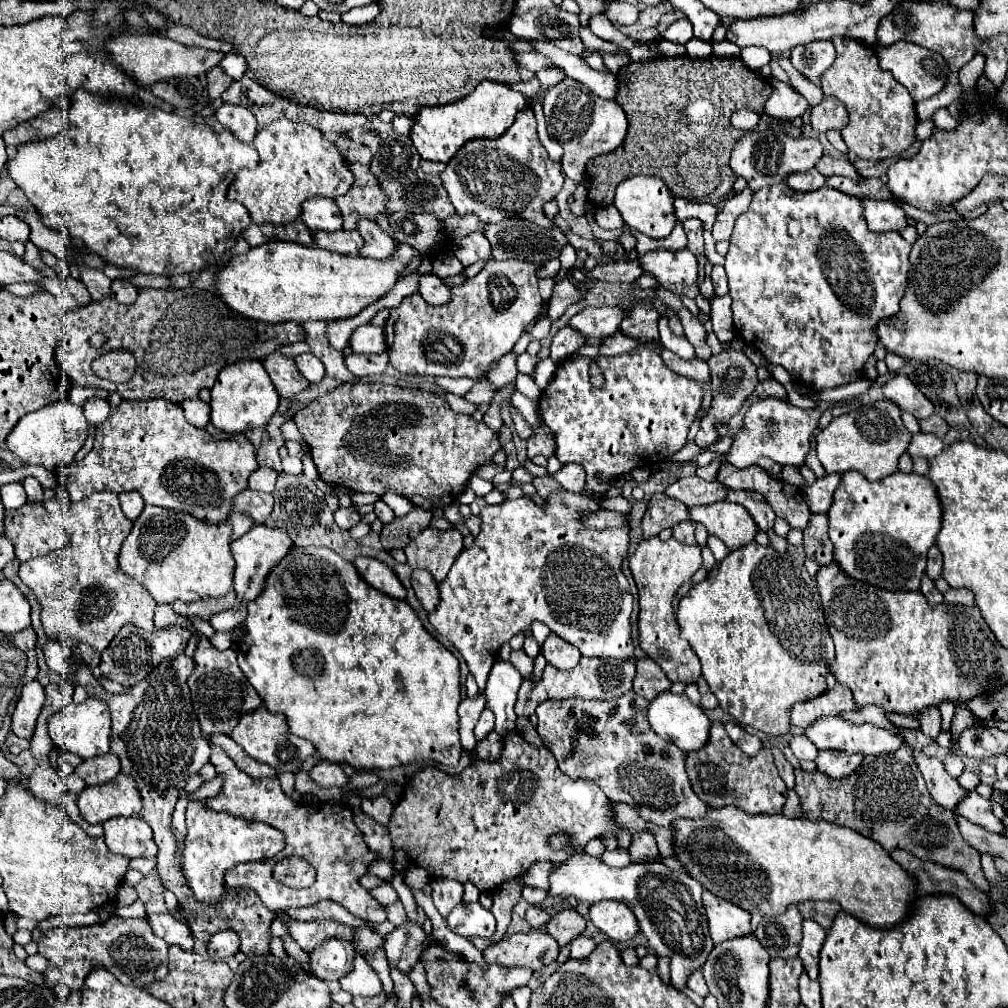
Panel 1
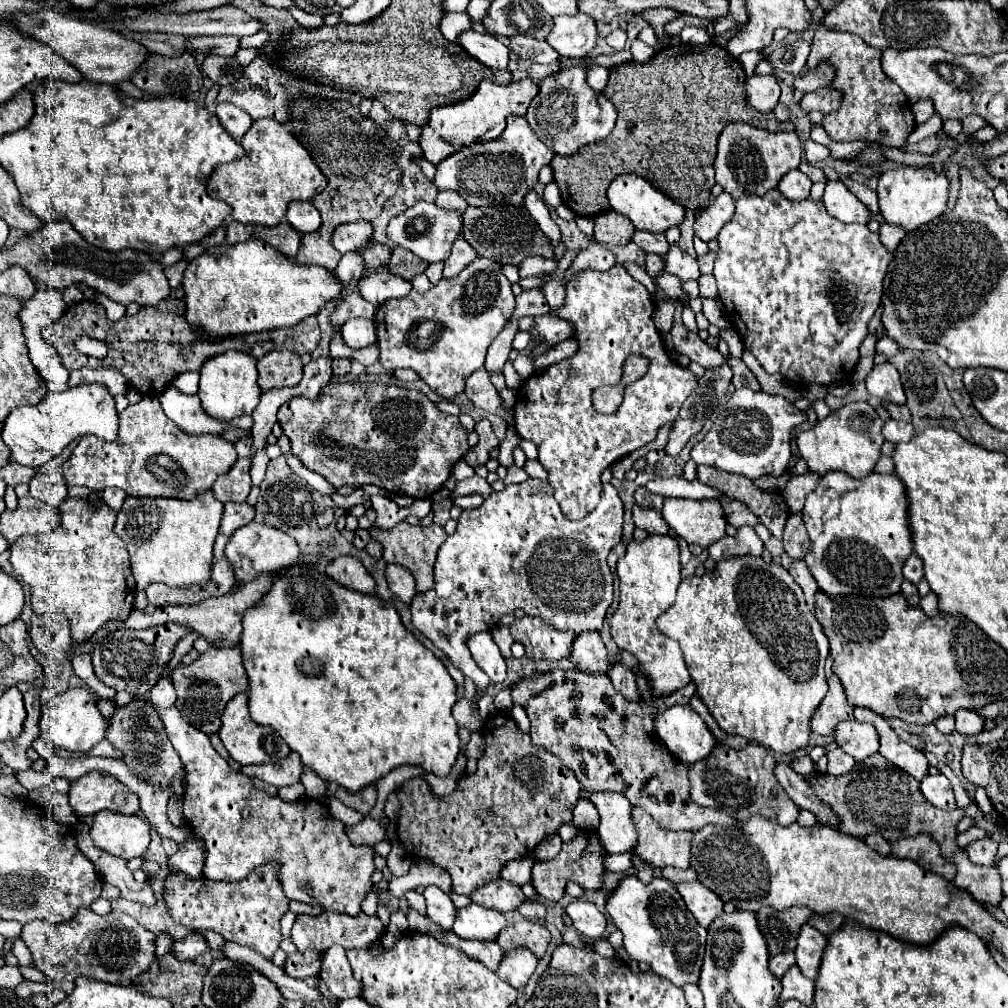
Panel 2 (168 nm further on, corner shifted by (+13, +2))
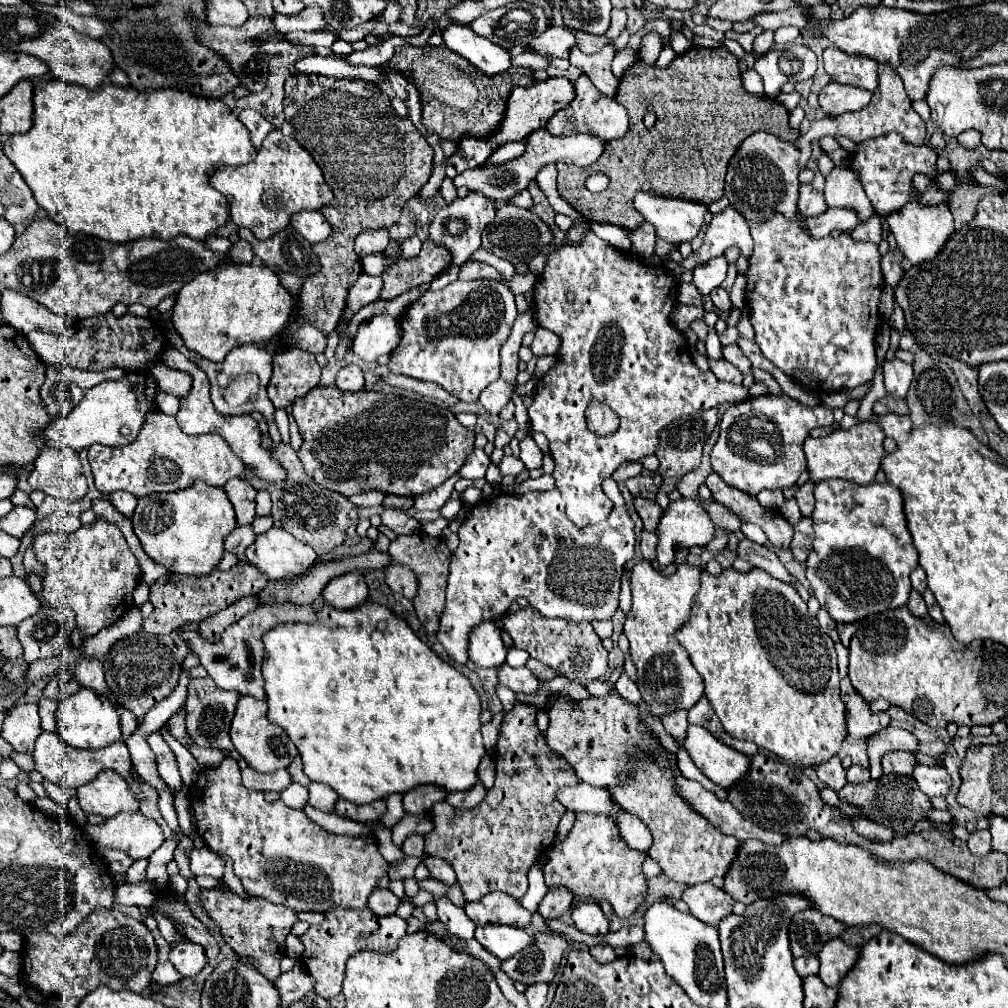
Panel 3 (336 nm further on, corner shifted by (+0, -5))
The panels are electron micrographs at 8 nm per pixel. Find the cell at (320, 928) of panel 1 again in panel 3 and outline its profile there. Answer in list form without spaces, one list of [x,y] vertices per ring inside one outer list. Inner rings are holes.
[[[333,908],[325,914],[325,922],[317,926],[309,926],[309,930],[301,936],[301,942],[305,946],[301,962],[305,968],[315,976],[315,992],[323,996],[325,1000],[337,996],[341,992],[345,962],[349,956],[361,950],[375,950],[375,952],[391,952],[397,948],[397,940],[405,936],[407,922],[399,916],[375,916],[369,908],[365,910],[345,910],[345,908]]]

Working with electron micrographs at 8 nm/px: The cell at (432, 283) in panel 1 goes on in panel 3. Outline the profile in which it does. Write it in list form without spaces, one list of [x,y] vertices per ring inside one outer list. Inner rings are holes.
[[[361,274],[359,280],[355,282],[355,286],[349,288],[347,306],[343,310],[343,316],[349,316],[349,312],[357,312],[367,304],[377,302],[381,298],[381,288],[383,288],[381,278],[371,278],[367,274]]]

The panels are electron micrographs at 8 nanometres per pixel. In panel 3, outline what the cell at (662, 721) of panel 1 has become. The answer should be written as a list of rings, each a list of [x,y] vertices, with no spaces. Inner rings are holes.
[[[689,726],[683,746],[689,752],[693,764],[721,788],[729,788],[729,784],[741,778],[749,766],[747,756],[721,744],[703,726]]]

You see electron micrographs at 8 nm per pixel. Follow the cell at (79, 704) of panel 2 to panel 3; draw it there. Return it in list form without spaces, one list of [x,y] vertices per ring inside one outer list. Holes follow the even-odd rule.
[[[81,688],[77,694],[63,698],[59,702],[56,716],[57,733],[65,738],[65,742],[77,750],[99,750],[107,748],[115,742],[123,742],[123,734],[119,728],[119,716],[113,708],[113,704],[101,696],[95,694],[89,688]]]

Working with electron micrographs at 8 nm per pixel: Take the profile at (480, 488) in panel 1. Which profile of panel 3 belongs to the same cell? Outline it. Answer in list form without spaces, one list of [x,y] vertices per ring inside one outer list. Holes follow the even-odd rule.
[[[475,448],[473,454],[469,454],[469,460],[465,462],[465,466],[459,470],[459,476],[461,478],[469,478],[469,480],[485,478],[485,472],[487,472],[489,464],[491,464],[489,456],[483,450]]]

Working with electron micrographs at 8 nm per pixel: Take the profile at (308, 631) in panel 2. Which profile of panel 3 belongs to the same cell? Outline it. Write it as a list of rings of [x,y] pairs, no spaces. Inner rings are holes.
[[[371,602],[371,606],[357,606],[353,610],[337,610],[325,604],[315,610],[315,616],[317,620],[313,624],[301,624],[301,622],[279,624],[263,636],[263,644],[265,644],[263,678],[265,678],[265,700],[269,706],[267,720],[281,726],[285,734],[293,740],[293,744],[297,746],[301,754],[305,774],[313,782],[329,784],[341,798],[351,800],[355,804],[371,804],[379,798],[387,798],[393,792],[407,792],[421,784],[443,786],[451,792],[469,790],[477,782],[477,766],[485,754],[481,732],[479,732],[481,700],[475,688],[471,686],[471,682],[461,672],[457,672],[453,666],[443,662],[427,644],[423,644],[401,616],[393,614],[389,608],[381,604]]]

